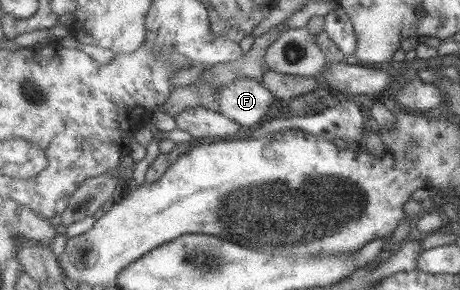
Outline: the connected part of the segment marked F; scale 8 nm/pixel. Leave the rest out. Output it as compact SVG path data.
M237 78L230 86L221 88L217 104L223 115L239 122L245 129L254 129L277 99L262 81Z

